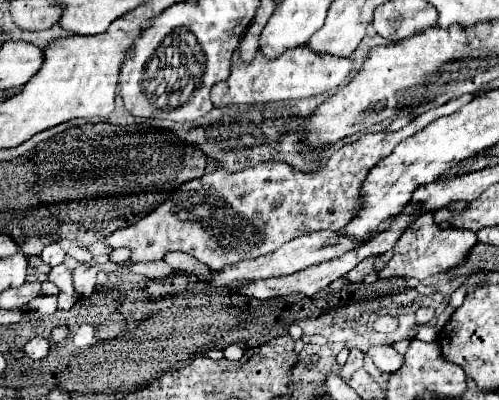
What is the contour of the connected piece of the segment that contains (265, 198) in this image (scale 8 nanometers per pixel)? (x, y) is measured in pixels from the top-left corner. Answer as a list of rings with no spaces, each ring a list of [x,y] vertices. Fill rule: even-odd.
[[[471,95],[451,99],[437,109],[421,113],[399,131],[363,135],[355,143],[335,151],[329,163],[315,173],[291,171],[285,163],[261,163],[239,173],[207,173],[201,179],[183,183],[137,223],[115,231],[109,237],[109,245],[131,249],[131,261],[161,261],[167,251],[183,251],[219,269],[241,259],[271,253],[283,243],[311,231],[339,231],[357,215],[357,193],[367,171],[387,157],[397,143],[419,133],[427,123],[455,113],[471,99]]]

